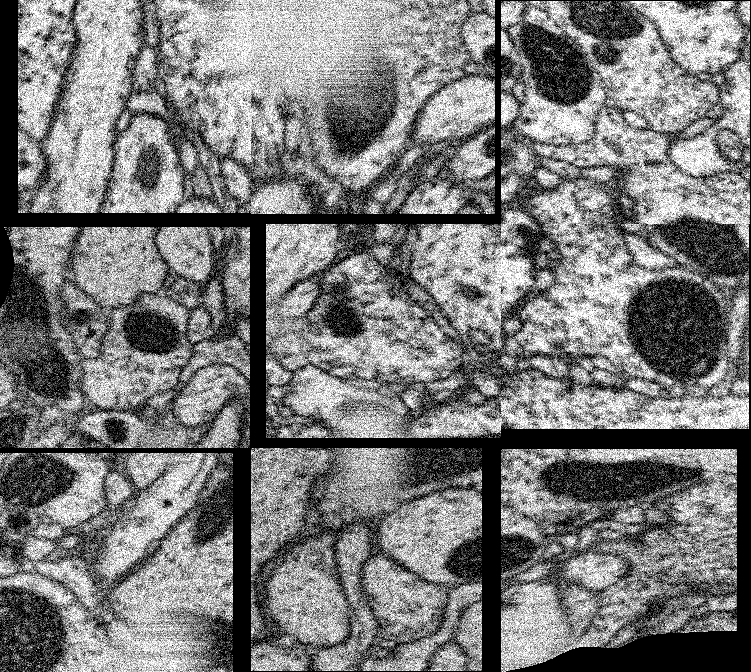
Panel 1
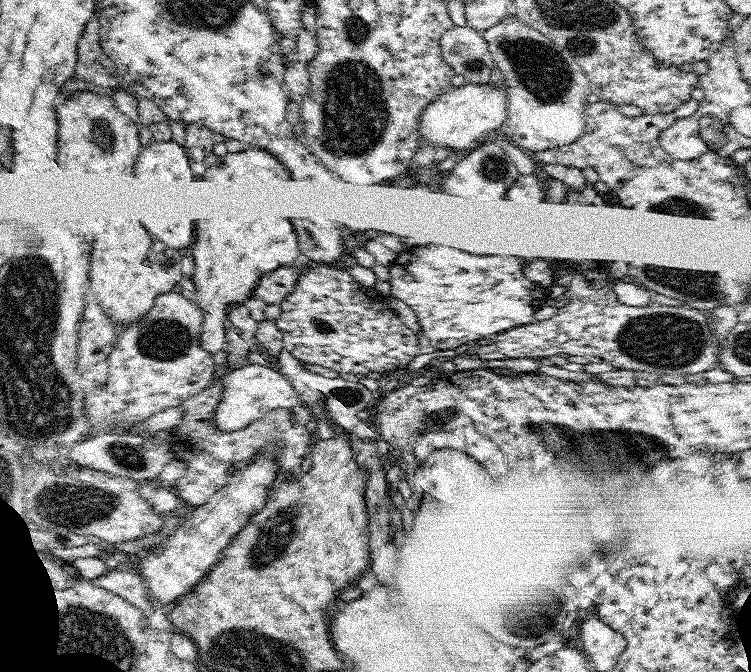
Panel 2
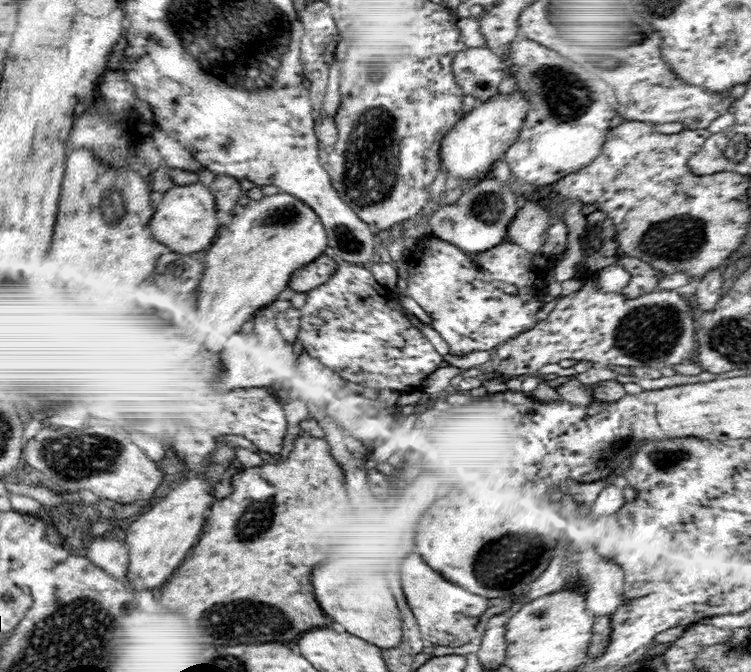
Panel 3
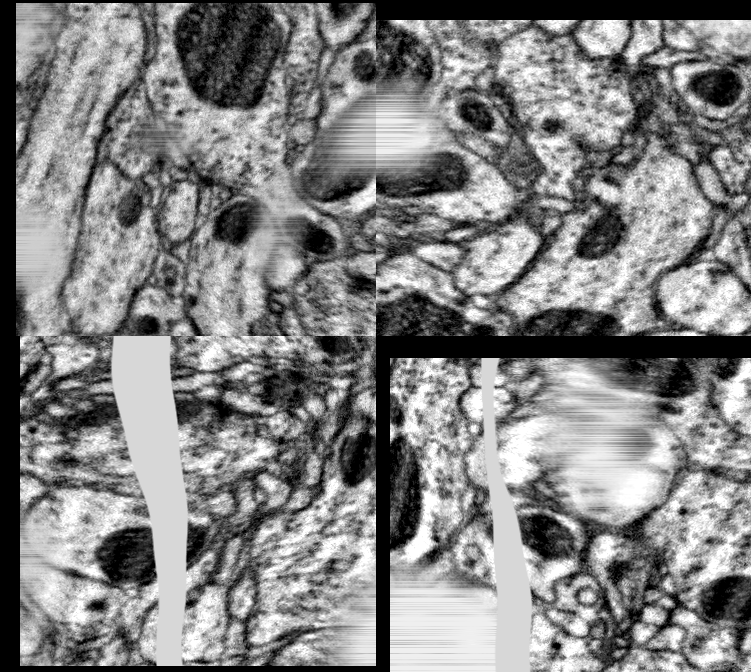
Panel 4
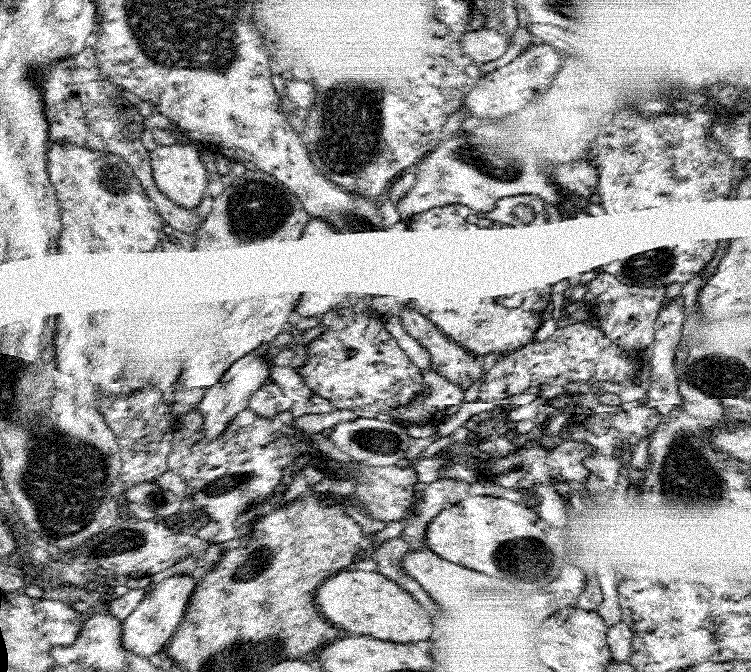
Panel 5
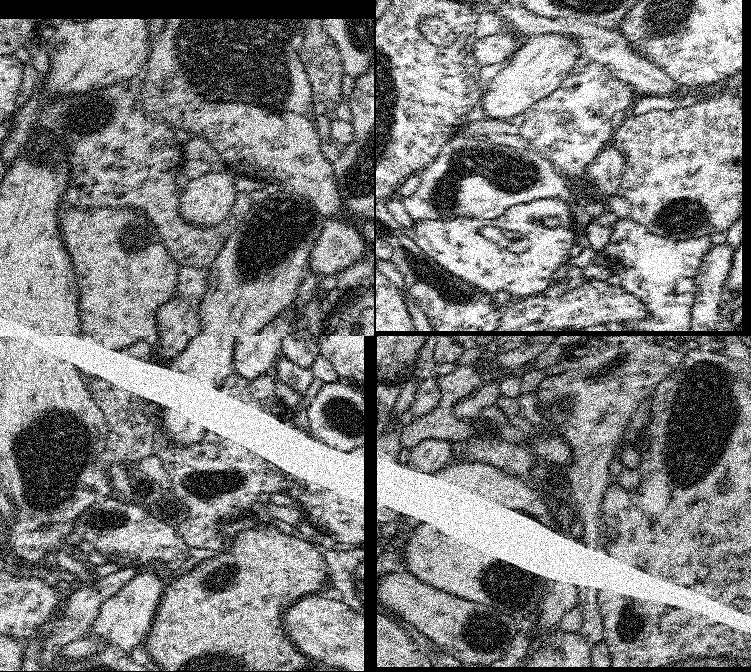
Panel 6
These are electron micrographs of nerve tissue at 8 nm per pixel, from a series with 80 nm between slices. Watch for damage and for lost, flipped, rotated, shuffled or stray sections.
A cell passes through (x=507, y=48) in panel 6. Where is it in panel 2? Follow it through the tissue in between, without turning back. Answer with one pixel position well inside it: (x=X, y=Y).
(x=466, y=51)

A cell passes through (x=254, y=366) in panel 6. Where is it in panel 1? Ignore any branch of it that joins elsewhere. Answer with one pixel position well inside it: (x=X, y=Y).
(x=211, y=387)

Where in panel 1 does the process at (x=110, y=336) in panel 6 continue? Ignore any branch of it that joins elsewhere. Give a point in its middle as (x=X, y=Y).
(x=117, y=256)

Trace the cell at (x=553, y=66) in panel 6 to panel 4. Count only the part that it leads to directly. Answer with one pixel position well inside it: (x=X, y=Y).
(x=516, y=450)

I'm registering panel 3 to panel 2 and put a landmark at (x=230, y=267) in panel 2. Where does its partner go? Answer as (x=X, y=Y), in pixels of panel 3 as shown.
(x=257, y=263)

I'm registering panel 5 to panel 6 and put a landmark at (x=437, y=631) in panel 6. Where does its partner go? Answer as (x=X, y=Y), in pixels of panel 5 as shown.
(x=442, y=596)

